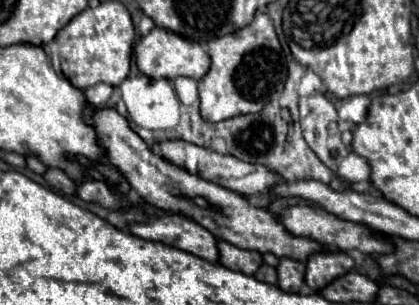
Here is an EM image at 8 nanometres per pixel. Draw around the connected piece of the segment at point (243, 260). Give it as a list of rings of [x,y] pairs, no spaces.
[[[218,241],[218,249],[220,249],[220,263],[228,265],[228,269],[236,269],[240,273],[254,275],[258,271],[258,267],[264,263],[260,253],[240,249],[226,241]]]

